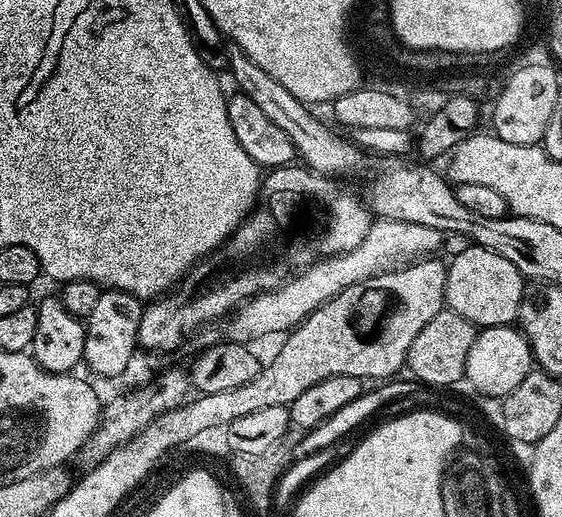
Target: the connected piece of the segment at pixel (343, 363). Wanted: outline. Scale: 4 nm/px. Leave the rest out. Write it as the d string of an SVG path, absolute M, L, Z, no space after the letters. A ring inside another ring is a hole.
M417 259L406 264L409 265L406 269L393 269L390 273L381 271L364 281L344 286L284 338L285 346L274 355L270 365L269 362L262 364L251 383L231 387L231 391L202 393L186 400L176 409L152 419L131 440L111 451L100 465L125 481L123 485L132 494L167 453L178 450L191 435L207 427L227 425L265 407L289 406L307 391L307 387L328 377L351 375L368 379L389 377L404 370L407 351L411 343L415 343L415 335L446 308L447 265L444 260L433 260L437 259Z

